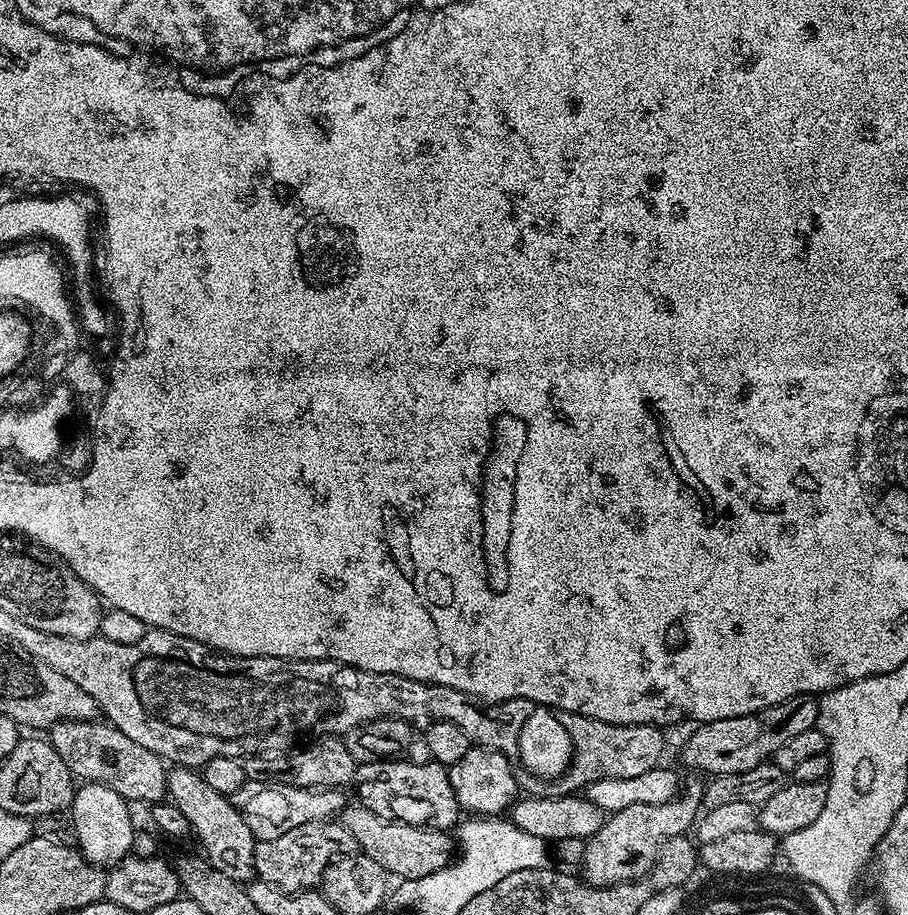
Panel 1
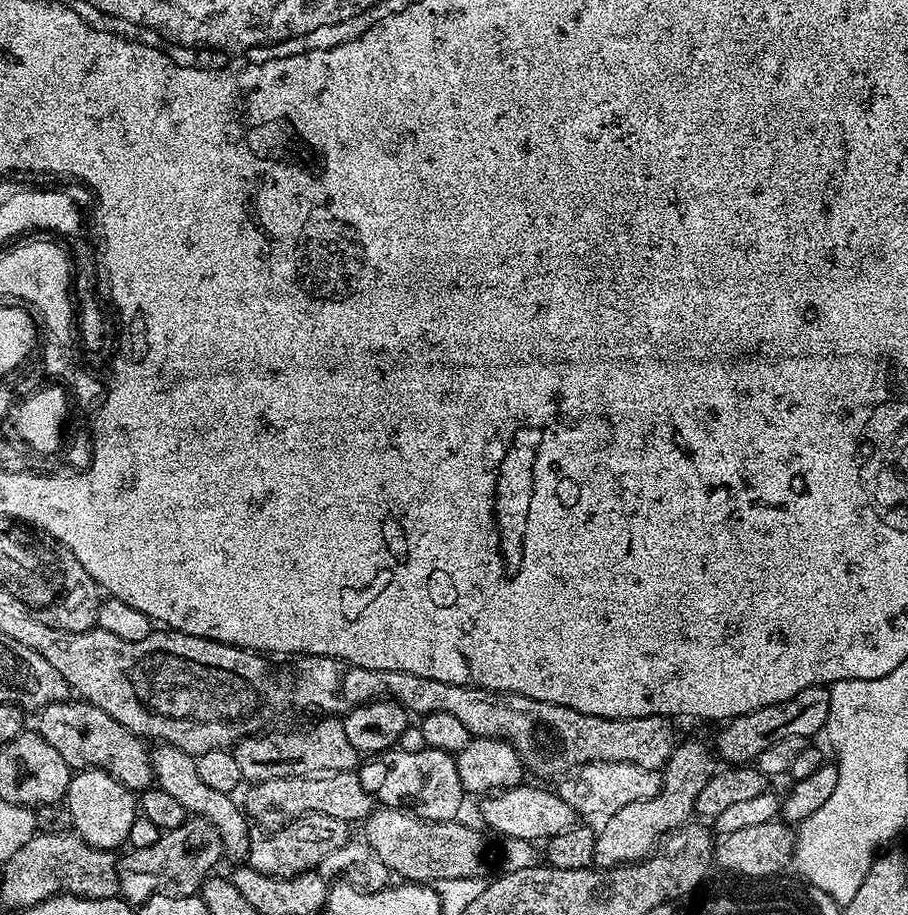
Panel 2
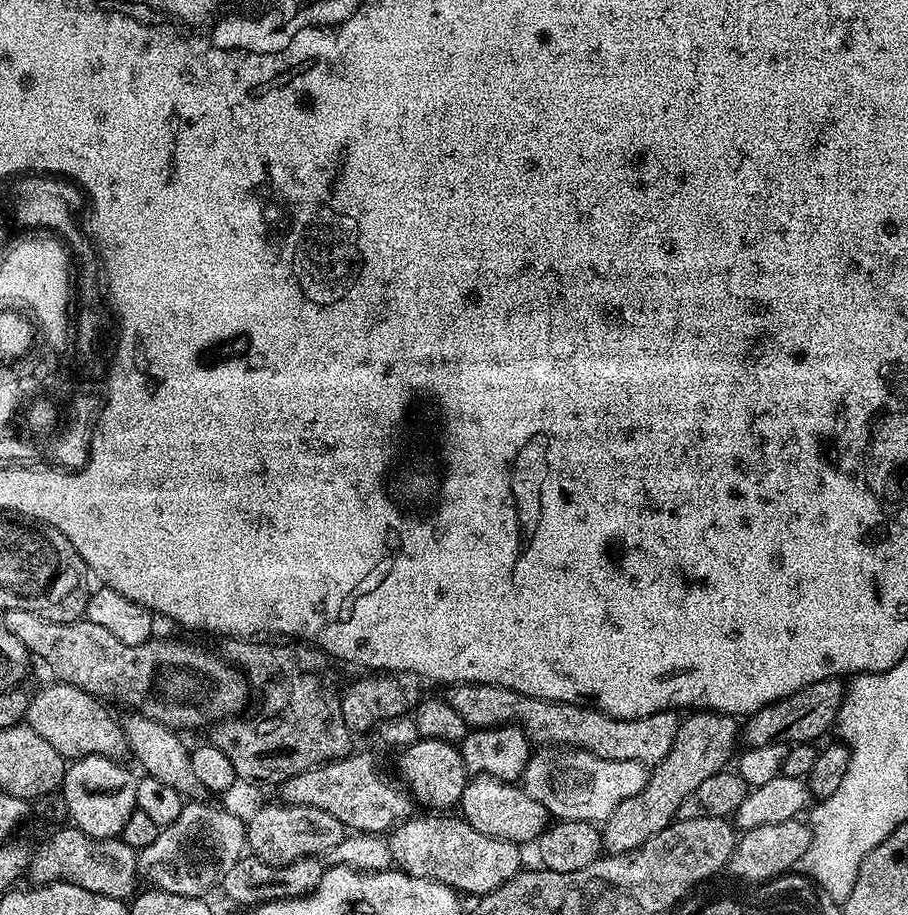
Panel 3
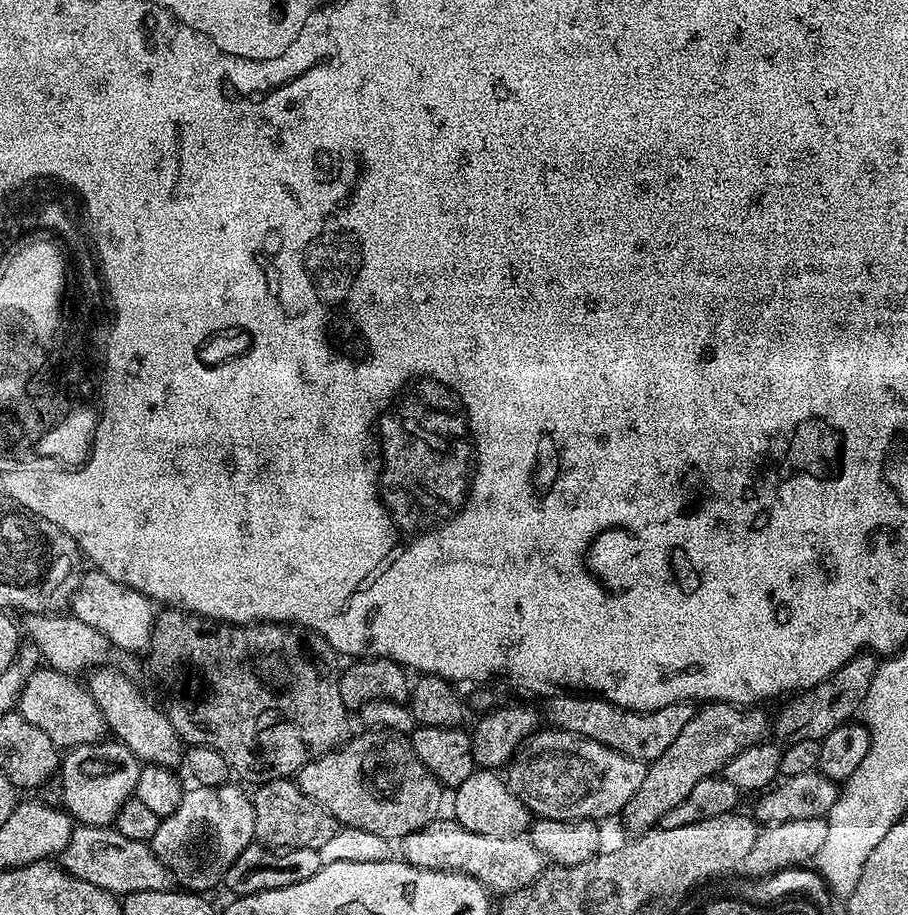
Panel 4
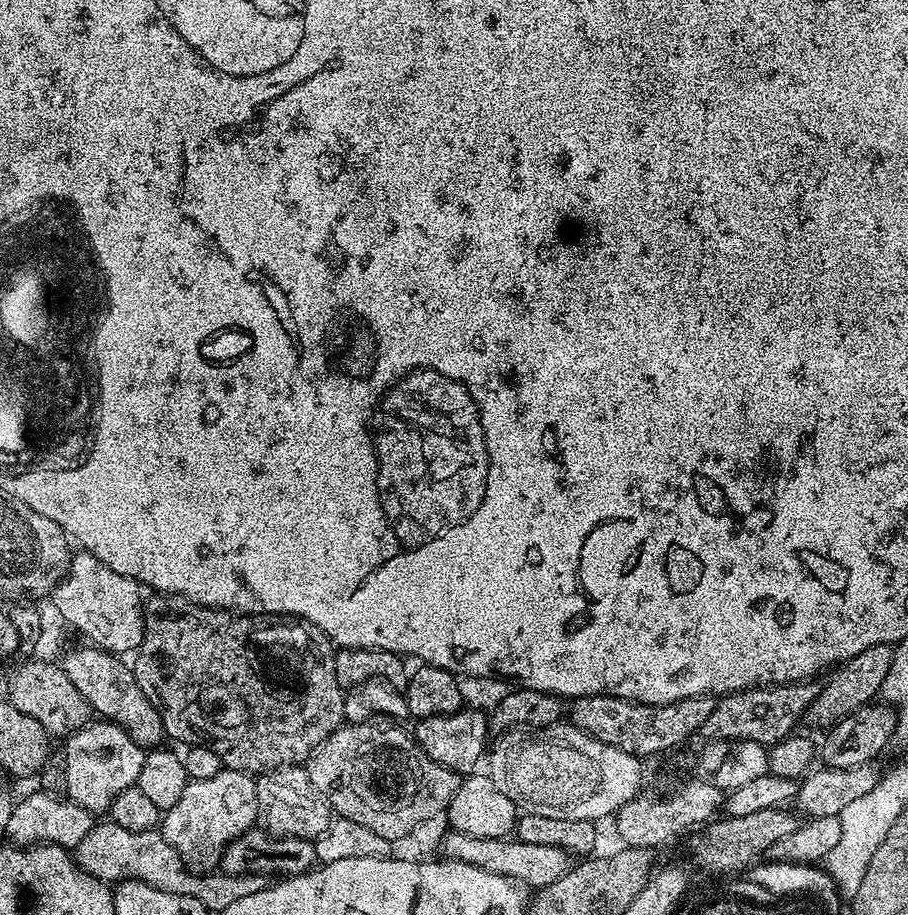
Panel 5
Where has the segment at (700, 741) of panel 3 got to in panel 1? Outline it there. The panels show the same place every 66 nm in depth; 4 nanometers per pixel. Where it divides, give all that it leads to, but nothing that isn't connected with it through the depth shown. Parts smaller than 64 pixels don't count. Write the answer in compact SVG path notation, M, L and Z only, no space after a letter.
M692 780L685 788L683 785L670 802L662 802L658 806L626 806L626 810L611 813L605 819L604 825L586 841L586 854L582 865L583 879L596 888L638 880L642 872L651 869L653 857L660 854L665 840L693 831L702 812L703 799L704 784Z

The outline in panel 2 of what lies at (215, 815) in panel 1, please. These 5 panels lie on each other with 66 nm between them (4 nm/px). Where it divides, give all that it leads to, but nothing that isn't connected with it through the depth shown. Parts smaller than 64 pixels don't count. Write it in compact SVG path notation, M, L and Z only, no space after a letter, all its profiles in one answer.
M163 742L157 743L151 749L151 753L152 775L158 787L166 790L166 794L171 794L189 814L200 816L206 822L210 822L214 826L214 830L218 830L225 853L229 857L232 855L236 862L243 861L248 854L250 827L248 828L249 821L246 819L241 805L237 801L236 805L229 793L213 790L211 786L205 786L202 783L202 778L198 775L196 757Z

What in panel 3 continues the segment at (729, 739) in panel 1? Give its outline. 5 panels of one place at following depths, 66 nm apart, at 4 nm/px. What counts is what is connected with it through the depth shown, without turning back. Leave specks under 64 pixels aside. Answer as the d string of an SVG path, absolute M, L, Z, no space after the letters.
M840 678L823 680L822 682L814 682L810 686L806 686L802 690L798 690L794 694L790 694L786 698L779 700L777 704L768 704L762 710L751 713L747 717L748 720L742 724L742 740L747 747L757 748L758 746L766 746L767 744L783 744L791 746L794 744L810 744L819 741L819 736L824 736L829 731L833 731L836 715L844 701L845 681Z

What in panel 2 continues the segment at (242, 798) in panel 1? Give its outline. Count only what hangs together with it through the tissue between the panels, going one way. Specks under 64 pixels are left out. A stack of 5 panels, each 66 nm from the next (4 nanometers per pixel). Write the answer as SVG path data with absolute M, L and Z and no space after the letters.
M355 771L351 772L329 772L327 774L317 774L314 776L277 776L275 778L261 779L261 784L256 784L248 792L248 797L242 800L243 807L247 815L253 821L257 820L260 826L283 826L290 820L296 820L307 812L317 812L318 814L330 814L330 818L338 818L349 822L363 822L374 810L372 795L362 786L359 775Z

